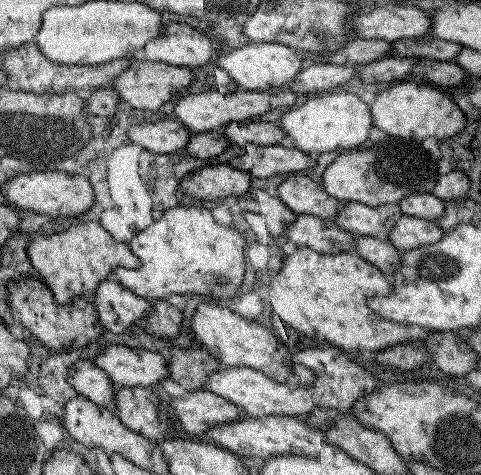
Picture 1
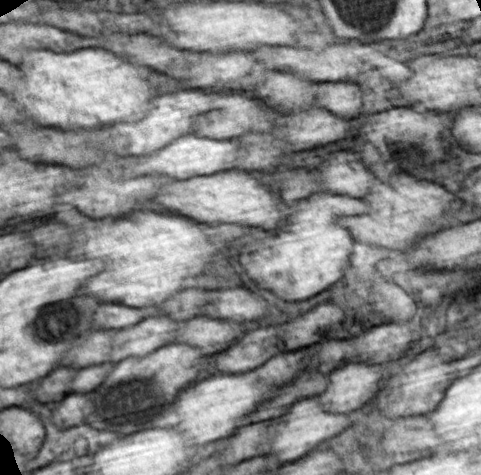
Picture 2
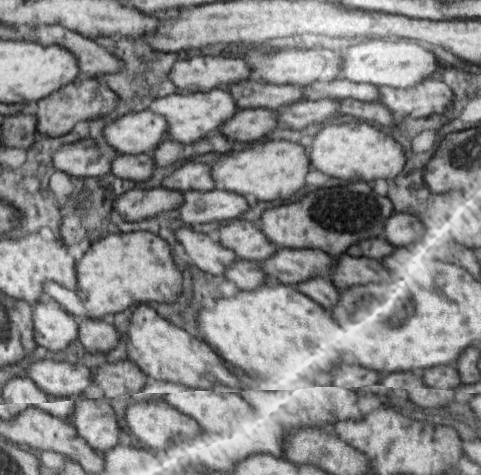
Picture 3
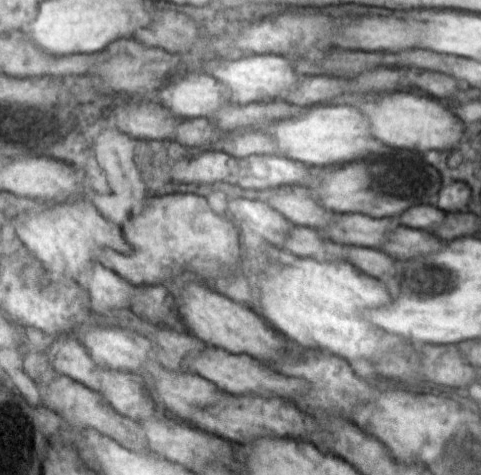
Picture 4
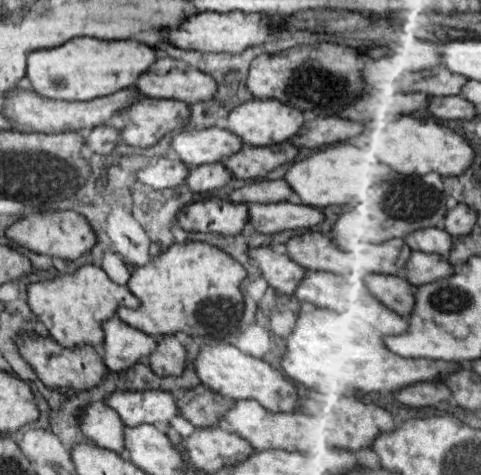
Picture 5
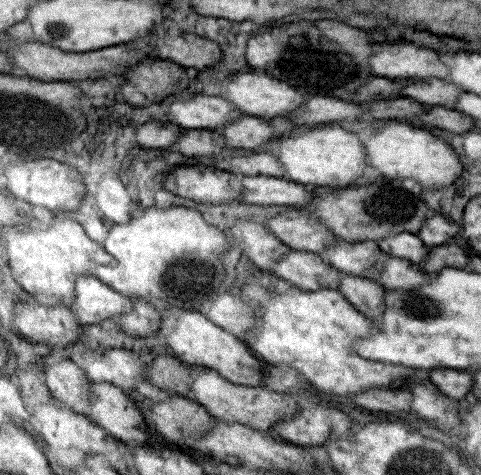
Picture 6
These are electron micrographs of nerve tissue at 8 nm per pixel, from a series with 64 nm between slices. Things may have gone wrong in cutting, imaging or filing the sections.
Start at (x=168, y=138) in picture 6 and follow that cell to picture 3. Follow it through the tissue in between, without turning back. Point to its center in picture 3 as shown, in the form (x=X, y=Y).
(x=85, y=159)

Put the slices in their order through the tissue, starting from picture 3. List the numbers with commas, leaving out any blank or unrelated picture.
3, 2, 4, 1, 5, 6

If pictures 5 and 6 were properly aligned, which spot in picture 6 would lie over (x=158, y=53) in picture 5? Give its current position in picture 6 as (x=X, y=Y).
(x=158, y=13)

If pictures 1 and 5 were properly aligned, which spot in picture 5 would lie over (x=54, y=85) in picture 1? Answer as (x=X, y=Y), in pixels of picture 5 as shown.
(x=42, y=124)

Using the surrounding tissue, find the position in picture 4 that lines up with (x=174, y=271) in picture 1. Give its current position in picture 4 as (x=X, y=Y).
(x=170, y=258)

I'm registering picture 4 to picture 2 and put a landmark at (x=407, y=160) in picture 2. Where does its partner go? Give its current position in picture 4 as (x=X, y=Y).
(x=36, y=273)

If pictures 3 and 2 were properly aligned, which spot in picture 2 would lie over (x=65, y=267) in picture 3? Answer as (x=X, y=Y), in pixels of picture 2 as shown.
(x=366, y=233)

